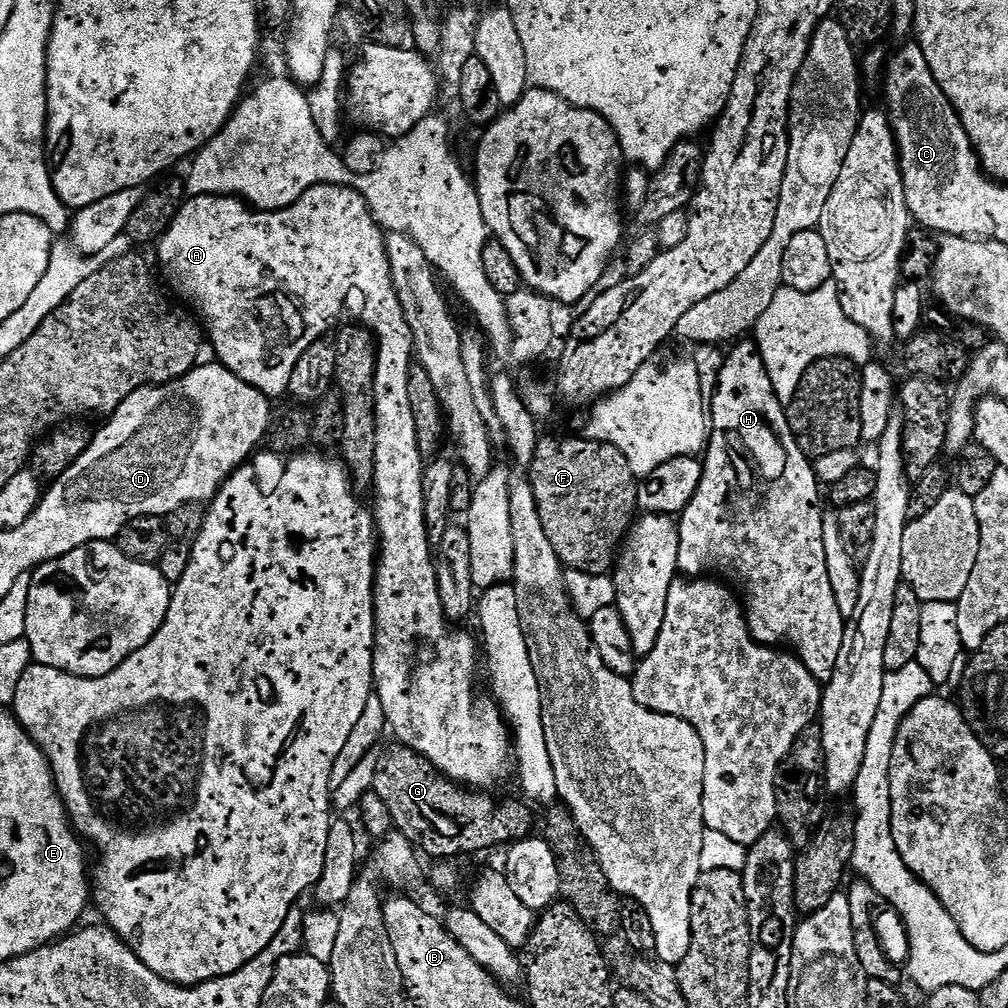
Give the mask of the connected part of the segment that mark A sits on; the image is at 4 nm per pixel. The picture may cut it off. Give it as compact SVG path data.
M319 184L310 190L306 190L306 194L302 194L302 198L298 198L298 202L280 208L276 212L262 212L259 208L253 208L235 196L194 196L185 199L184 205L180 207L180 212L174 218L174 222L168 227L166 234L160 237L158 247L160 247L161 262L172 271L168 276L169 281L167 280L170 288L170 283L172 283L173 289L171 288L171 291L185 305L195 309L199 319L206 325L206 336L210 341L210 348L216 351L215 359L224 367L230 369L239 380L254 386L269 398L284 396L287 393L290 386L290 376L298 364L298 360L302 358L302 354L305 354L306 350L310 349L310 346L325 339L333 331L332 323L343 314L344 307L347 306L352 292L357 292L364 299L364 320L362 322L376 337L378 458L376 459L376 479L374 481L374 493L376 492L374 519L378 533L378 563L376 566L376 593L374 594L374 606L376 607L376 657L372 667L374 695L382 698L382 710L386 710L388 728L390 732L396 735L394 737L399 743L413 748L420 755L424 755L437 771L444 773L449 779L473 790L492 790L495 784L500 784L507 778L508 764L510 768L510 757L513 755L514 748L510 743L510 728L502 715L501 709L495 703L492 703L493 705L476 704L477 637L475 636L475 640L468 632L448 632L450 621L444 617L442 598L438 598L434 548L433 545L428 543L428 527L424 521L422 478L424 477L426 460L418 446L418 434L414 426L414 410L410 410L410 370L414 366L412 331L410 330L410 322L406 322L402 302L398 300L398 294L392 281L392 267L386 250L385 229L381 228L380 223L373 218L368 210L368 204L364 201L362 194L357 192L355 188L342 184Z

